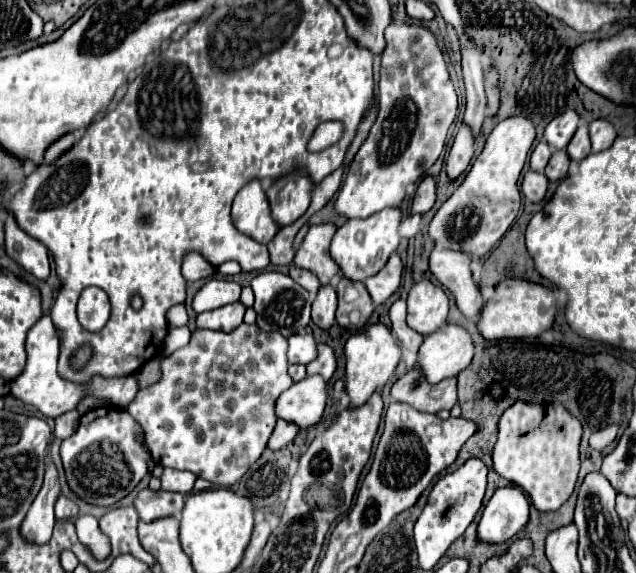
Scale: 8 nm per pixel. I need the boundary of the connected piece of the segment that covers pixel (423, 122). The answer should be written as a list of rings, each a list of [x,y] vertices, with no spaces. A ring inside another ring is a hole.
[[[392,21],[388,29],[384,31],[384,37],[386,37],[386,47],[382,53],[382,63],[380,63],[378,119],[374,121],[366,143],[358,149],[354,161],[350,163],[344,183],[338,191],[338,199],[336,199],[336,211],[348,219],[352,217],[366,219],[378,213],[380,209],[396,207],[406,195],[406,185],[416,183],[426,173],[426,169],[432,167],[436,159],[440,157],[446,143],[448,129],[454,123],[458,113],[456,91],[450,81],[446,61],[444,61],[436,35],[418,23]]]

